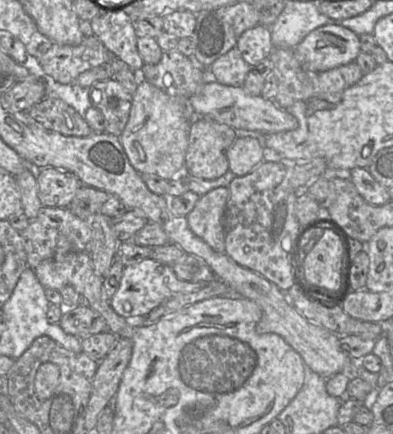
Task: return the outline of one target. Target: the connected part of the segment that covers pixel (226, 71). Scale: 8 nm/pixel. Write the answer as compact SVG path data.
M236 46L217 58L209 66L214 80L228 86L243 86L247 73L251 68Z

